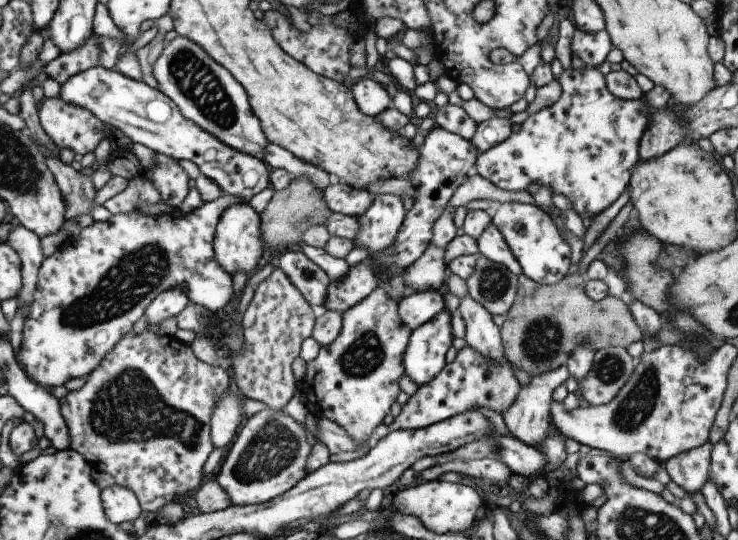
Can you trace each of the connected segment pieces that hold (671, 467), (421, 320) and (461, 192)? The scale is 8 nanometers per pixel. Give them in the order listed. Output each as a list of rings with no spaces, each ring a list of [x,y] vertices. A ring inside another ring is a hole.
[[[707,441],[692,451],[674,456],[664,464],[671,481],[684,489],[687,495],[701,492],[708,480],[712,448],[713,445]]]
[[[417,291],[397,304],[400,321],[414,331],[446,310],[441,291]]]
[[[478,174],[465,179],[465,182],[457,189],[451,197],[450,205],[456,209],[463,205],[468,205],[473,200],[489,199],[500,203],[520,202],[537,205],[533,197],[527,191],[507,192],[497,188],[488,180]]]

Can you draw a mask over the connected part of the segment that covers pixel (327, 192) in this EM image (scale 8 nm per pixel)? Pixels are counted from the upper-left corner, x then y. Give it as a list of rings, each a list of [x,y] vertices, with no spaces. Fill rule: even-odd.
[[[343,182],[330,184],[323,191],[323,196],[330,211],[354,217],[364,213],[374,198],[366,190],[347,186]]]

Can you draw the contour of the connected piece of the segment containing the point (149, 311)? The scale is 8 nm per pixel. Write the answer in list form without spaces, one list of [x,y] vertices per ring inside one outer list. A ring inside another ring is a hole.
[[[171,287],[168,291],[162,292],[146,308],[143,316],[146,316],[148,328],[155,329],[168,318],[178,317],[183,312],[190,300],[177,287]]]

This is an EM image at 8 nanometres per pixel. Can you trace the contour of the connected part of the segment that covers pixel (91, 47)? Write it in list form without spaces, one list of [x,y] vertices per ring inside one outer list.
[[[94,34],[81,48],[68,53],[61,53],[58,58],[44,66],[42,77],[53,79],[62,85],[68,78],[75,76],[78,72],[86,71],[99,64],[99,43]]]

